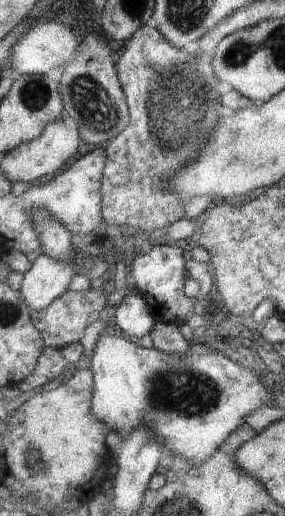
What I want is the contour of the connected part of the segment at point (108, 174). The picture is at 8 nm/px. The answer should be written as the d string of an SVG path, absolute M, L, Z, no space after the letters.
M153 23L142 26L131 38L129 38L129 40L124 40L124 51L119 59L117 59L117 68L123 90L125 90L127 95L127 102L130 110L130 123L122 133L119 133L110 141L110 144L106 149L108 159L102 180L102 213L104 220L110 225L139 229L153 234L155 230L167 230L172 224L175 224L177 221L180 221L187 216L187 212L185 212L185 204L187 202L184 203L184 200L175 191L170 189L172 186L172 177L196 160L195 156L197 156L197 152L203 150L203 146L206 146L207 141L210 140L211 129L219 120L220 115L219 110L211 108L211 100L220 100L220 98L195 96L195 94L213 94L214 90L213 87L210 88L210 82L195 70L194 65L199 63L199 60L201 60L201 58L199 55L195 54L195 50L190 51L190 49L187 48L181 50L179 47L176 47Z

